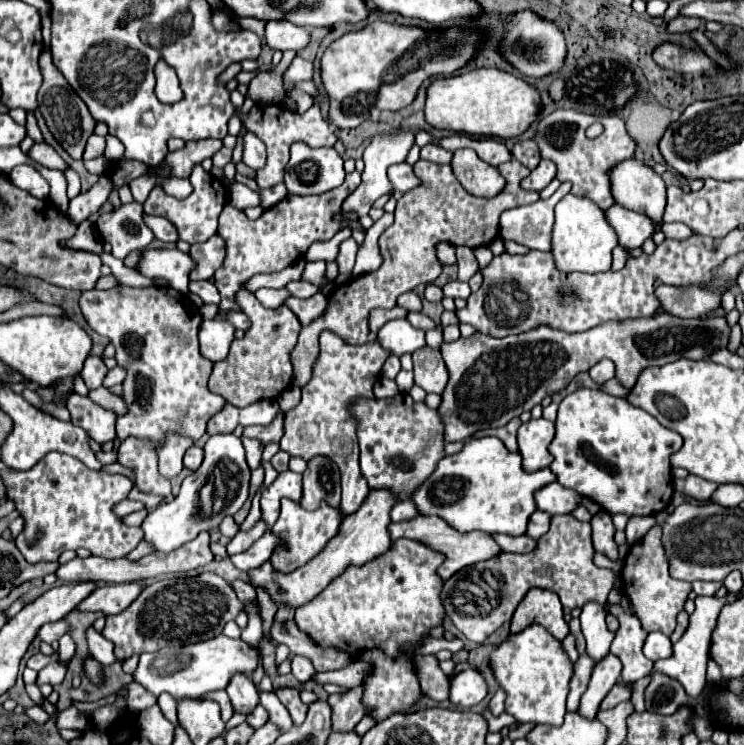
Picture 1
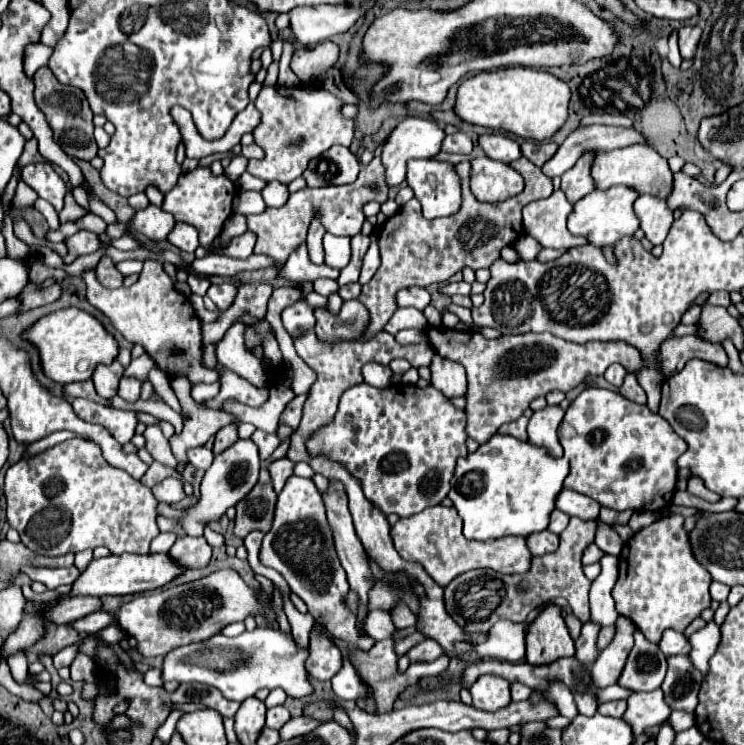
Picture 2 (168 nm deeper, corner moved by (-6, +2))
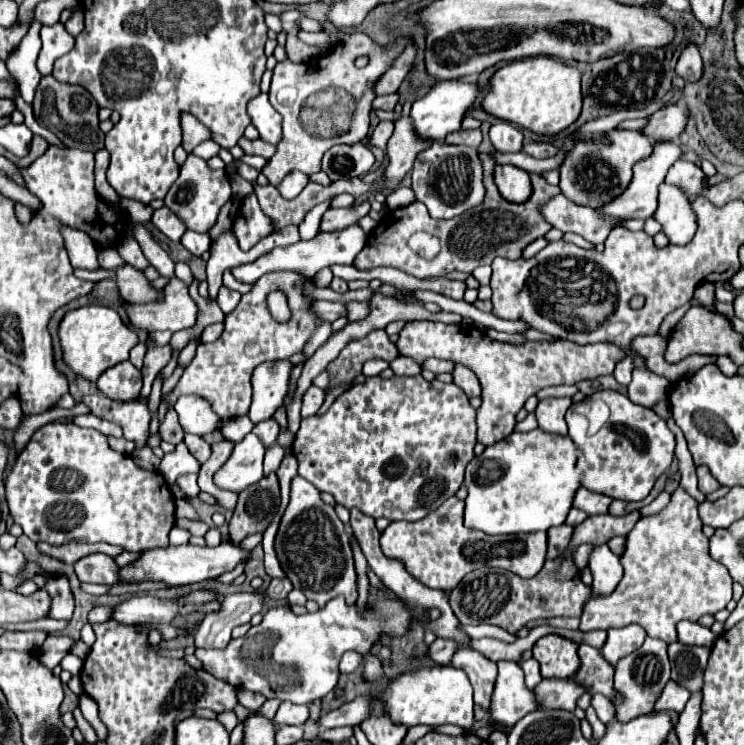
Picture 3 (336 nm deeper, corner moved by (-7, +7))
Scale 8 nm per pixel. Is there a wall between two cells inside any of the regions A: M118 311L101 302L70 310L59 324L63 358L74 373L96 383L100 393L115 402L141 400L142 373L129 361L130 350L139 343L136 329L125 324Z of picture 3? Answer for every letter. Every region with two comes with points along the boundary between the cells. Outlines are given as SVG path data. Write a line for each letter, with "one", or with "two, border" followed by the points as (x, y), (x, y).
A: two, border (128, 360), (120, 361), (108, 367), (95, 380), (96, 382)

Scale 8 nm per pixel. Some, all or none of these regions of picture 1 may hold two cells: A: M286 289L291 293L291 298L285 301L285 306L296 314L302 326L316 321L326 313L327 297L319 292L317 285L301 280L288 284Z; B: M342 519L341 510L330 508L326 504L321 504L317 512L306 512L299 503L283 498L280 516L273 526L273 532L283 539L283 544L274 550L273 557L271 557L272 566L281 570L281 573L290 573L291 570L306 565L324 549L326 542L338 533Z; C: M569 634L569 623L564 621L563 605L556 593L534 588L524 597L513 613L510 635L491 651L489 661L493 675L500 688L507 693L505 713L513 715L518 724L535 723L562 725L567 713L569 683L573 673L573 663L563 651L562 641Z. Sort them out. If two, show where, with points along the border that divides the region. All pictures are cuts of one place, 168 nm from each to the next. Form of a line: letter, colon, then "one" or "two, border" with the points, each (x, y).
A: two, border (319, 292), (308, 298), (291, 296)
B: one
C: two, border (510, 634), (519, 632), (529, 624), (534, 623), (540, 625), (553, 638), (561, 642)

